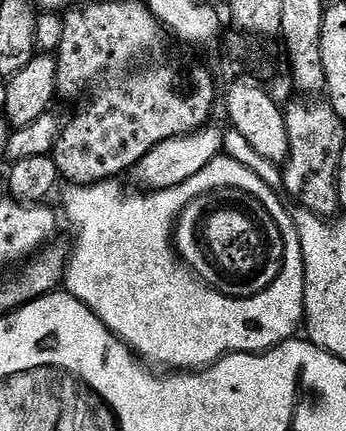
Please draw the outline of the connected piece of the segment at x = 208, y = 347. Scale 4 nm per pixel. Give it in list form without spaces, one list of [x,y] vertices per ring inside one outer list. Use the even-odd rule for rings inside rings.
[[[222,155],[207,163],[203,171],[191,175],[191,179],[175,183],[175,187],[136,191],[128,197],[120,183],[120,180],[110,179],[97,181],[94,185],[69,183],[64,186],[66,189],[61,201],[65,204],[66,219],[77,228],[77,242],[73,245],[73,253],[71,249],[67,257],[63,285],[142,361],[173,371],[200,371],[226,353],[264,353],[266,349],[273,349],[281,342],[290,340],[296,334],[293,332],[302,328],[305,320],[305,280],[299,231],[295,231],[292,212],[288,208],[285,210],[286,202],[271,187],[267,187],[267,183],[263,183],[255,171],[247,171],[243,163],[235,163],[235,159]],[[215,189],[241,189],[250,193],[259,199],[259,203],[263,203],[271,219],[275,219],[281,228],[283,263],[279,275],[253,297],[228,297],[226,293],[220,293],[212,284],[198,279],[175,248],[174,229],[181,210],[195,198]]]

